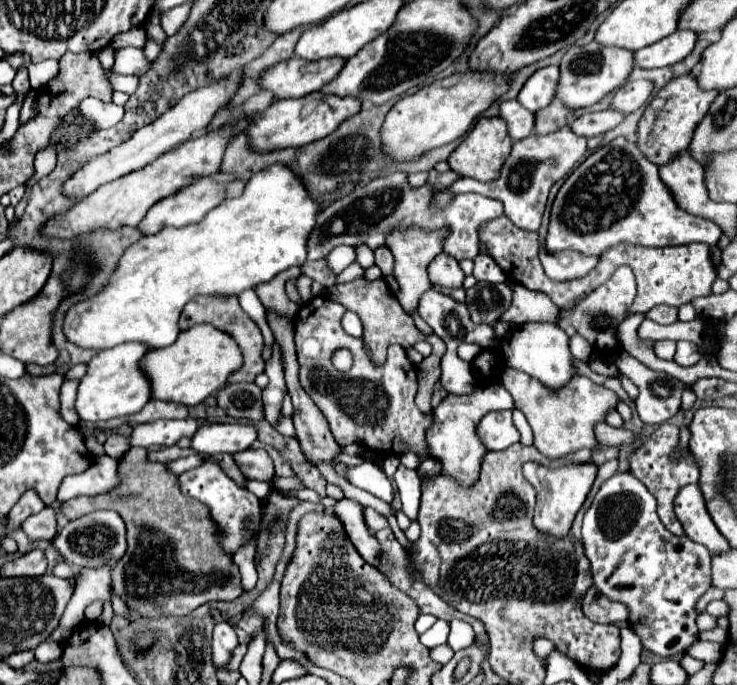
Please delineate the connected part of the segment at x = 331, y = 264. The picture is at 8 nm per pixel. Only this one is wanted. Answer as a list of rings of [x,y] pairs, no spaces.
[[[340,245],[325,257],[325,261],[327,261],[327,267],[335,273],[335,275],[339,275],[343,269],[349,266],[353,261],[356,260],[355,247]]]

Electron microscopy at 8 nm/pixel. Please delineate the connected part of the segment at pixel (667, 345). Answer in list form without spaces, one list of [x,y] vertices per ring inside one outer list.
[[[657,341],[655,343],[655,355],[661,359],[673,359],[675,343],[673,341]]]

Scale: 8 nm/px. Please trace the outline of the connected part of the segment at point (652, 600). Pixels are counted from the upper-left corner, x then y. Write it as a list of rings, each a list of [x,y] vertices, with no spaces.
[[[615,473],[597,491],[583,517],[583,545],[591,561],[595,587],[613,601],[629,607],[629,625],[641,637],[643,647],[655,655],[671,657],[697,641],[695,601],[711,587],[711,553],[689,537],[675,537],[657,517],[657,501],[649,489],[631,473]]]

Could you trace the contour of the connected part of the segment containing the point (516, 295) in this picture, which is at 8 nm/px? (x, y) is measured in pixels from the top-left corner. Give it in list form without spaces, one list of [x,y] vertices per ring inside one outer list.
[[[507,281],[507,285],[513,289],[513,303],[499,317],[499,321],[507,321],[509,325],[521,325],[527,321],[549,321],[549,323],[559,321],[559,317],[561,317],[559,309],[551,303],[551,299],[547,295],[529,291],[519,283]]]

